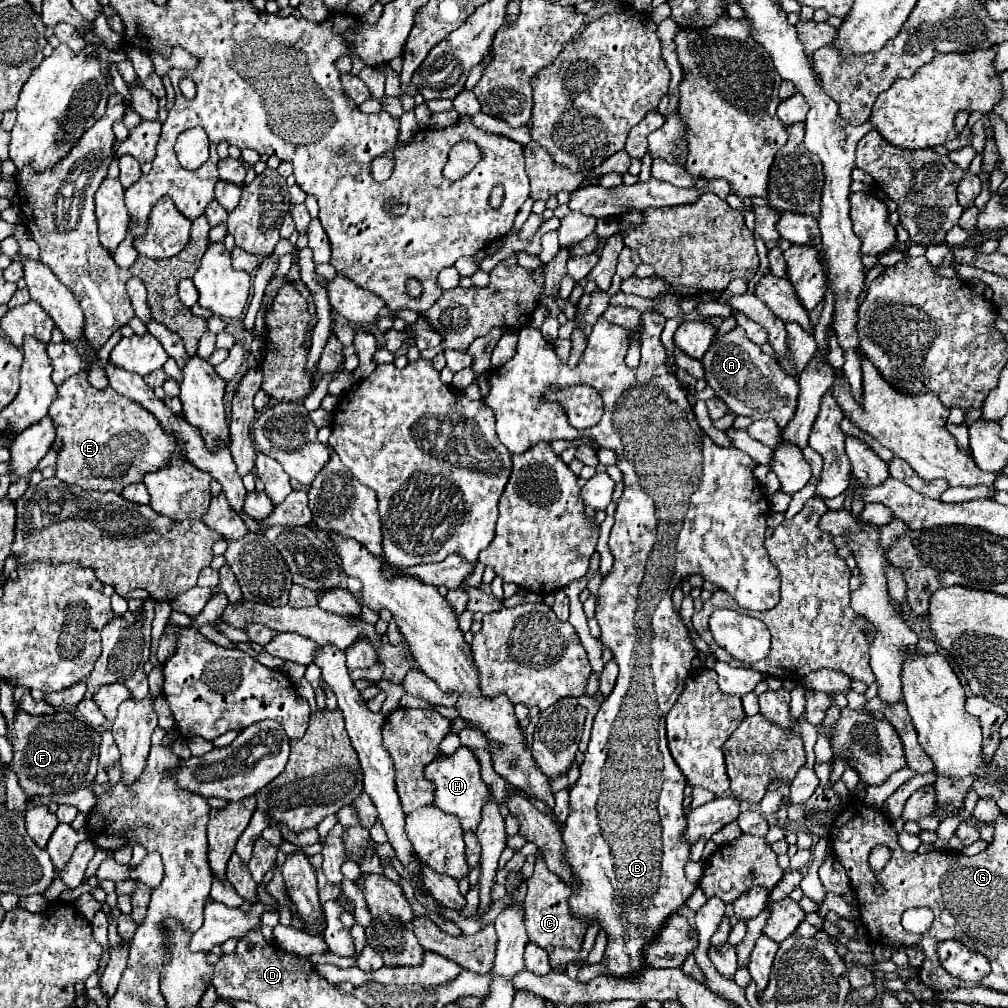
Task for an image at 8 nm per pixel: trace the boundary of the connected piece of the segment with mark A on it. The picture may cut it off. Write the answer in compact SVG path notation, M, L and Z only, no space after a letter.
M736 327L712 345L702 357L706 381L716 391L716 395L734 411L750 419L774 419L780 429L784 429L796 412L798 401L798 381L782 371L778 361L764 355L762 349L746 339L746 333Z

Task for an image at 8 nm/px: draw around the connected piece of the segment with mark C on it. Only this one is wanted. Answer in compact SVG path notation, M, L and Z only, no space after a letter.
M537 860L534 875L532 879L528 879L528 893L524 901L526 927L530 941L540 945L548 953L552 953L554 949L572 949L572 951L582 949L582 939L588 925L570 915L568 899L570 899L570 885L566 885L558 875L550 873L544 860Z

